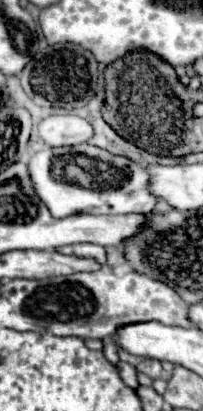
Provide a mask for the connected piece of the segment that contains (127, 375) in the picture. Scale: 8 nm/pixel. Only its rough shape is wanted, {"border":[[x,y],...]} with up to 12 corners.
{"border":[[118,362],[118,374],[126,386],[138,388],[136,368]]}

